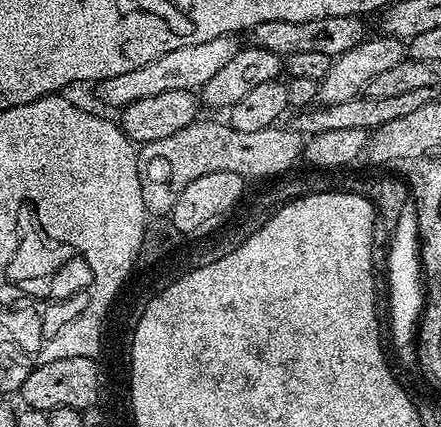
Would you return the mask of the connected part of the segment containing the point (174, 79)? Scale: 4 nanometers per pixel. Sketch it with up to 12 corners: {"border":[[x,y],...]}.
{"border":[[235,35],[172,52],[93,87],[106,106],[201,91],[240,49]]}

